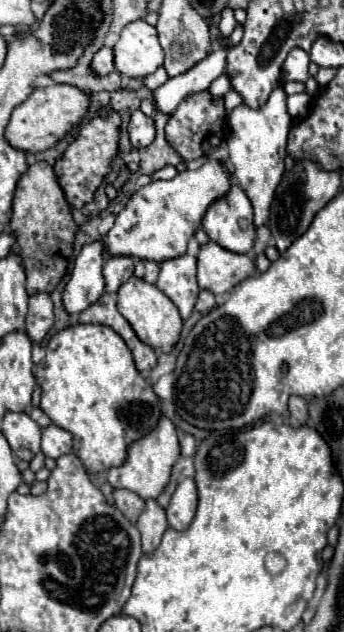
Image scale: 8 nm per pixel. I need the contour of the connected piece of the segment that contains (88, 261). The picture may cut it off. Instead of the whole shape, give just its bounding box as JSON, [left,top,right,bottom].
[63,241,103,315]

